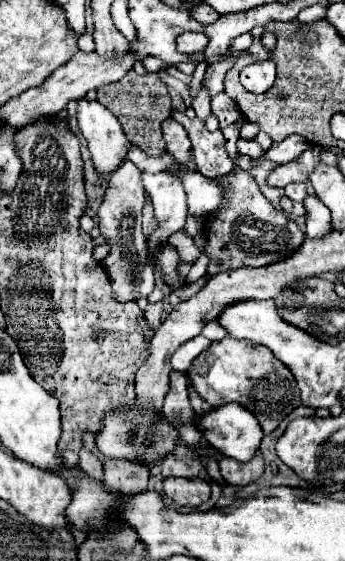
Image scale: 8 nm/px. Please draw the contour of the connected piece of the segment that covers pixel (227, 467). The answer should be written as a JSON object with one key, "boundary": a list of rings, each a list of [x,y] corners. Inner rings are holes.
{"boundary":[[[256,454],[246,464],[236,462],[232,458],[222,458],[220,460],[220,472],[222,472],[222,478],[224,478],[226,484],[246,486],[246,484],[256,482],[262,476],[262,472],[264,472],[264,460],[262,460],[260,454]]]}

